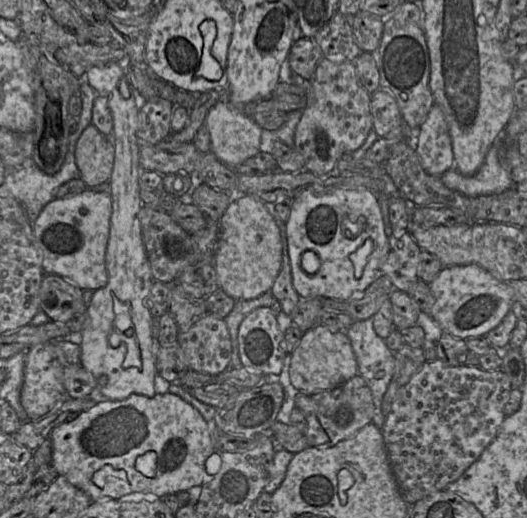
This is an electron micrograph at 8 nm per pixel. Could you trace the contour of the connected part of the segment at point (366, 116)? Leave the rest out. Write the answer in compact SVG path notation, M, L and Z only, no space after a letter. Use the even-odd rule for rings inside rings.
M324 56L318 62L312 77L307 82L307 104L294 133L294 148L303 156L306 171L317 176L329 175L343 154L353 153L362 146L373 129L370 95L358 83L353 61L335 62Z

